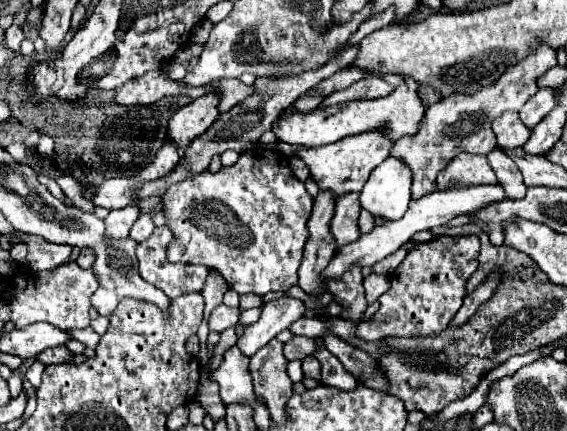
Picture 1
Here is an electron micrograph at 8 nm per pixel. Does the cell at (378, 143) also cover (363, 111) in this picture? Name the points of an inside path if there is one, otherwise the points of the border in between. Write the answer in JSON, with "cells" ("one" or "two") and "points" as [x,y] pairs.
{"cells":"two","points":[[345,138],[353,137],[354,134],[367,133],[368,130],[385,127],[387,137],[390,137],[391,141],[395,141]]}

